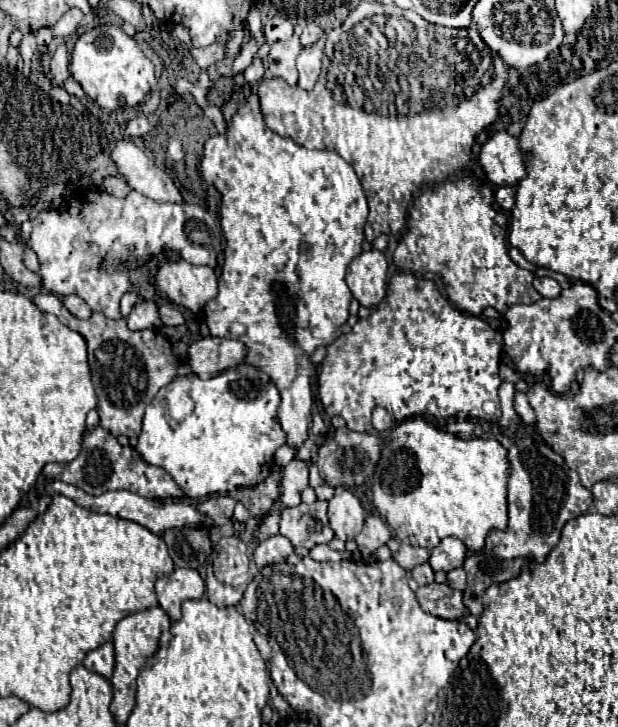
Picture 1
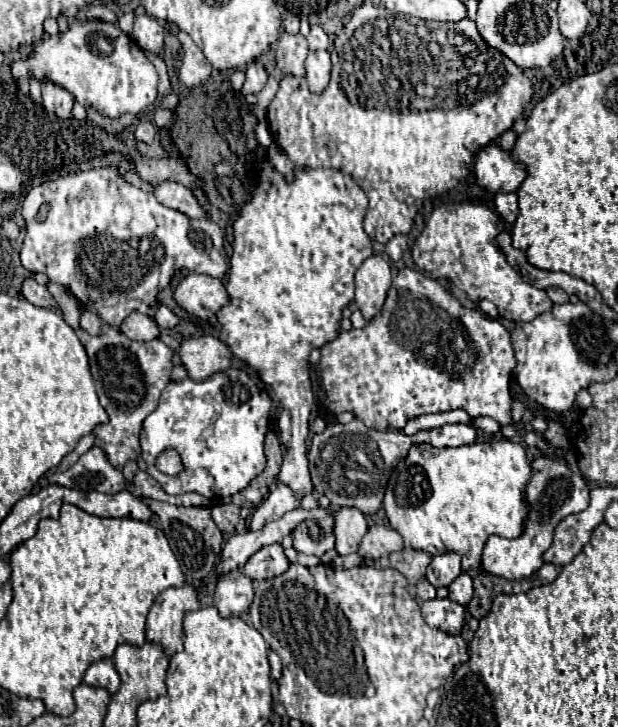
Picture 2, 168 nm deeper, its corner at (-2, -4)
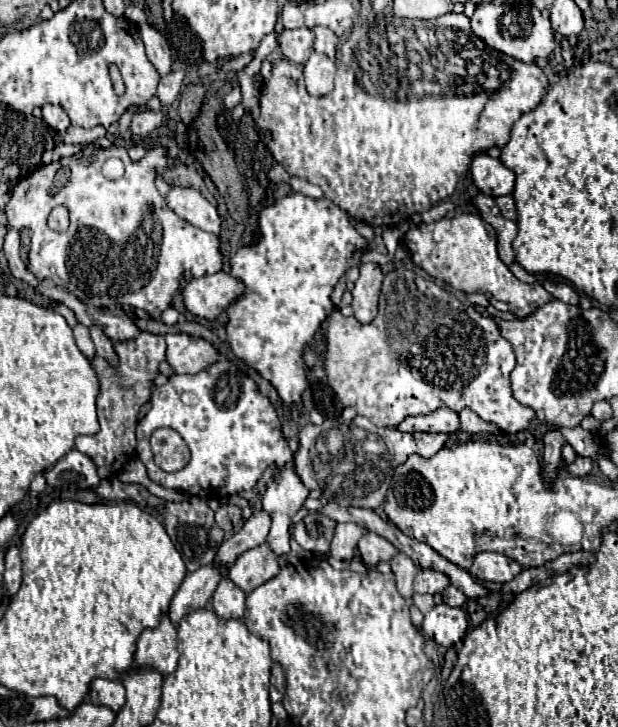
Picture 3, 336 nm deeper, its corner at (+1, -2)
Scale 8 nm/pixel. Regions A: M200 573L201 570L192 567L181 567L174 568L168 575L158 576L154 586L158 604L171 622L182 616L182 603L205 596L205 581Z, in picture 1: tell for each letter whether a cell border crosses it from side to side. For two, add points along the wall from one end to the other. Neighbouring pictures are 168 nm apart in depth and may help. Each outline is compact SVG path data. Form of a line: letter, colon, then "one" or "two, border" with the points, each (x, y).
A: one

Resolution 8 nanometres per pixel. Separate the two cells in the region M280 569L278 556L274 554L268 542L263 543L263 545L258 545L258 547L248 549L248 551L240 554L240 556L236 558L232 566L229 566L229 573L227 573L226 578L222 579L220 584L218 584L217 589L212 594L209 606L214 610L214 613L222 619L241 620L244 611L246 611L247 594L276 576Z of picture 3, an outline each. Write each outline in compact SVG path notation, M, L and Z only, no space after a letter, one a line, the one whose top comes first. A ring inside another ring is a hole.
M267 542L240 554L234 564L229 566L226 578L248 594L276 576L280 569L278 556Z
M224 578L212 594L209 606L222 619L241 620L246 611L246 597L247 593L230 579Z

